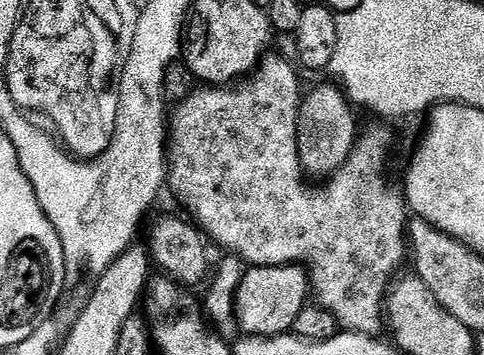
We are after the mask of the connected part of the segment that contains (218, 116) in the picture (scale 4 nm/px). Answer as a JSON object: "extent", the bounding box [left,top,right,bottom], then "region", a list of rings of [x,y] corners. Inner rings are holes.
{"extent":[166,52,409,336],"region":[[[274,52],[268,53],[266,57],[264,57],[263,61],[258,63],[252,69],[249,77],[246,80],[240,80],[226,88],[220,88],[218,86],[209,86],[204,85],[202,88],[195,88],[192,90],[191,94],[188,96],[187,99],[185,99],[183,102],[181,102],[179,105],[176,105],[173,110],[173,117],[170,119],[169,122],[169,133],[167,135],[167,180],[166,185],[169,187],[171,186],[171,190],[173,193],[176,194],[177,197],[179,197],[179,202],[181,205],[184,206],[185,209],[188,210],[189,213],[192,214],[190,217],[193,219],[194,225],[198,227],[200,231],[212,243],[215,243],[222,249],[224,252],[226,252],[228,255],[234,256],[240,260],[242,260],[248,267],[253,266],[286,266],[288,264],[302,264],[306,269],[309,271],[309,286],[312,291],[314,291],[313,298],[318,305],[323,306],[326,308],[326,310],[331,313],[336,320],[339,321],[340,327],[344,331],[353,333],[353,334],[370,334],[372,336],[378,335],[380,332],[379,329],[384,329],[385,326],[385,313],[384,313],[384,303],[385,299],[388,296],[389,287],[392,285],[393,277],[391,278],[391,273],[394,272],[395,269],[398,268],[399,265],[402,264],[403,258],[405,262],[405,255],[408,253],[409,246],[408,243],[405,241],[405,231],[408,229],[409,226],[409,211],[407,209],[407,203],[405,201],[405,194],[402,189],[399,190],[395,186],[390,186],[389,183],[387,183],[387,157],[391,154],[391,145],[394,144],[395,138],[393,135],[391,135],[391,130],[389,127],[390,125],[387,124],[381,124],[385,126],[375,126],[372,128],[372,130],[367,130],[358,135],[356,144],[355,144],[355,151],[351,154],[351,159],[347,161],[346,164],[344,164],[343,167],[340,168],[340,170],[337,171],[337,173],[331,175],[330,178],[326,179],[322,184],[316,185],[319,186],[314,190],[313,187],[307,186],[311,185],[308,182],[308,179],[305,177],[303,172],[303,165],[301,164],[301,160],[299,159],[299,145],[297,144],[297,136],[299,135],[299,104],[301,101],[301,90],[299,94],[299,78],[297,75],[295,75],[296,67],[292,65],[290,66],[289,63],[286,62],[285,59],[282,58],[279,54],[274,54]]]}

